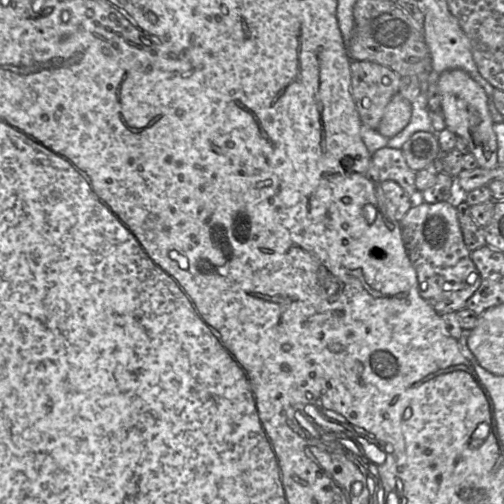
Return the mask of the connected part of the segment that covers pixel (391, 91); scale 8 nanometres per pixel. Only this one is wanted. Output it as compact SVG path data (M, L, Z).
M351 61L351 94L363 125L377 129L392 97L399 93L401 76L370 61Z

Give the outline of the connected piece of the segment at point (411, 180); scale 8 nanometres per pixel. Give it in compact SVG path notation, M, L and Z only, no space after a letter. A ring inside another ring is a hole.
M383 147L372 155L380 181L392 180L397 182L411 200L418 200L420 192L416 189L416 175L404 158L401 149Z

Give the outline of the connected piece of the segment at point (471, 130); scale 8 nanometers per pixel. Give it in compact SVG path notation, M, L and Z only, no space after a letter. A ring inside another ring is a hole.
M448 70L437 76L441 93L441 112L446 127L457 136L464 138L478 167L493 169L498 166L497 138L493 129L494 121L488 108L488 96L483 88L463 70Z

